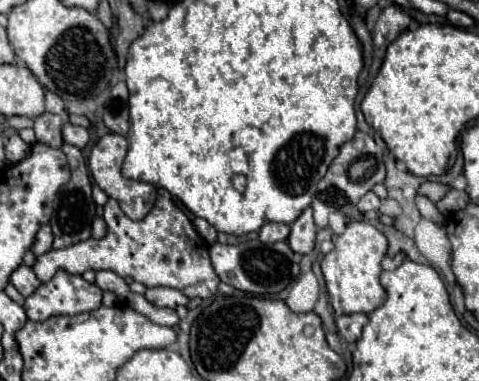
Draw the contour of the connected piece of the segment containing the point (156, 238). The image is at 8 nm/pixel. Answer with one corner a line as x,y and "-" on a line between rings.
158,189
154,209
140,221
128,219
114,199
104,205
104,221
108,233
104,239
88,239
66,249
52,249
38,257
32,269
40,281
46,283
64,269
70,275
82,275
84,271
114,271
120,277
132,277
146,287
174,287
188,299
212,297
220,283
208,255
206,241
196,233
186,213
174,205
172,195
166,189

